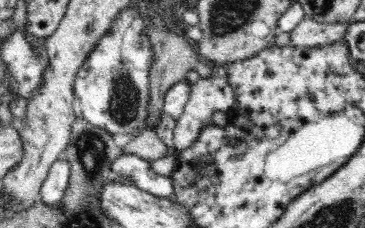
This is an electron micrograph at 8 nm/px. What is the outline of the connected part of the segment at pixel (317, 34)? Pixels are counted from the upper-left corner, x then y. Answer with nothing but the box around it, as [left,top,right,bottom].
[288,18,348,48]

